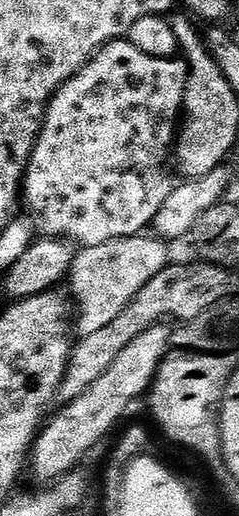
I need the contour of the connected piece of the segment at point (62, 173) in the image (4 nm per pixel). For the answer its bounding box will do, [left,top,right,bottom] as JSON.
[21,40,187,247]

